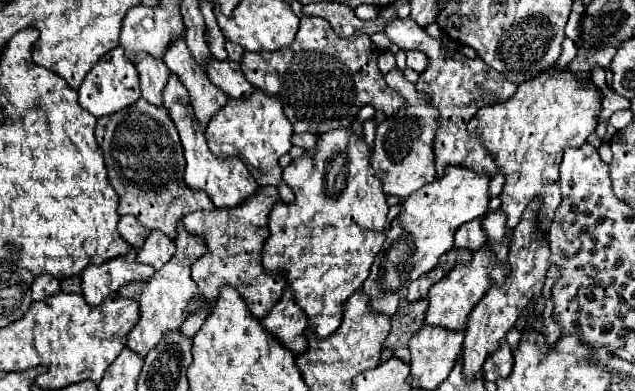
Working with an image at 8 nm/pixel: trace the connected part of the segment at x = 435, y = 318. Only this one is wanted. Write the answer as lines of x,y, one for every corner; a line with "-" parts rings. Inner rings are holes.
483,246
481,250
477,250
473,254
471,264
467,266
455,266
455,270
451,270
451,274
447,274
447,278
443,278
443,282
431,286
429,290
429,310
425,316
425,324
427,326
441,326
453,332
461,332
463,326
467,324
467,314
471,314
471,310
481,302
481,298
487,294
487,290
491,286
499,286
503,284
503,280
507,278
507,262
503,266
495,266
495,262
489,262
491,254
487,254
487,246

